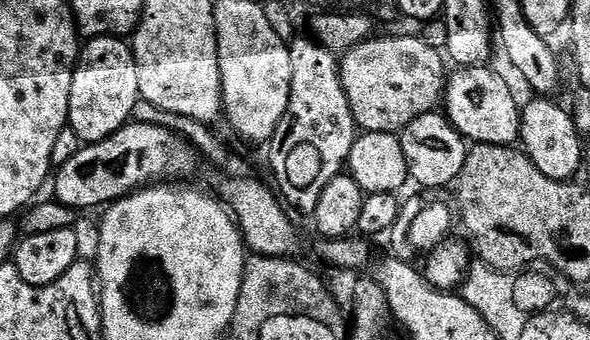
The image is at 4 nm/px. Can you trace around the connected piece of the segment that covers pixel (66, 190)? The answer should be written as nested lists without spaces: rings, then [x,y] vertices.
[[[135,121],[114,132],[108,139],[82,146],[76,155],[55,172],[55,200],[75,211],[106,207],[129,193],[192,174],[200,155],[183,136],[156,124]]]

